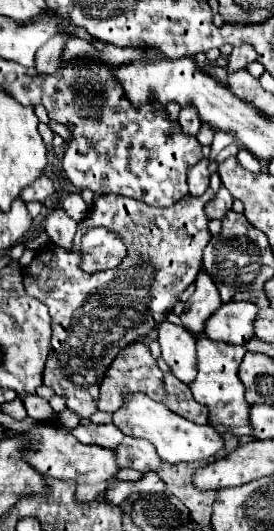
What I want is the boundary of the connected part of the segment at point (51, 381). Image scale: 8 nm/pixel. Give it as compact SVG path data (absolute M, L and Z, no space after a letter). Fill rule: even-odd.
M207 190L199 198L185 196L181 202L169 208L155 208L147 206L145 202L135 202L131 198L123 196L99 196L95 200L95 206L91 214L79 222L79 230L75 234L73 250L63 250L55 244L49 244L47 248L37 250L35 260L23 268L23 284L25 292L39 302L47 304L51 314L51 352L45 362L43 370L43 382L45 386L53 388L57 396L65 398L65 404L71 412L75 412L81 418L89 418L97 412L97 400L99 400L99 384L103 382L105 370L111 366L119 350L125 346L143 340L149 332L157 330L157 326L165 320L165 314L173 310L173 306L179 300L179 294L195 282L199 270L201 270L201 256L203 248L209 244L211 234L207 230L207 216L203 212L203 206L213 198L213 190ZM95 226L103 226L111 230L113 234L119 234L123 238L123 244L127 246L125 260L107 272L93 272L87 274L79 266L79 242L83 234Z

